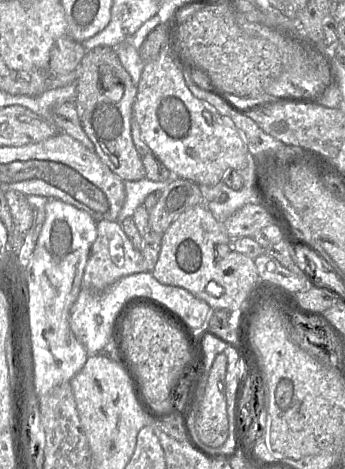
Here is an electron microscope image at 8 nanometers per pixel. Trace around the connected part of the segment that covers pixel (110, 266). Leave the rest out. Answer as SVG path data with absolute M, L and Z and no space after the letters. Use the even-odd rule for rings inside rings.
M108 220L97 222L97 238L90 249L83 274L82 287L103 291L122 277L145 271L147 271L147 265L141 251L134 248L121 223Z

